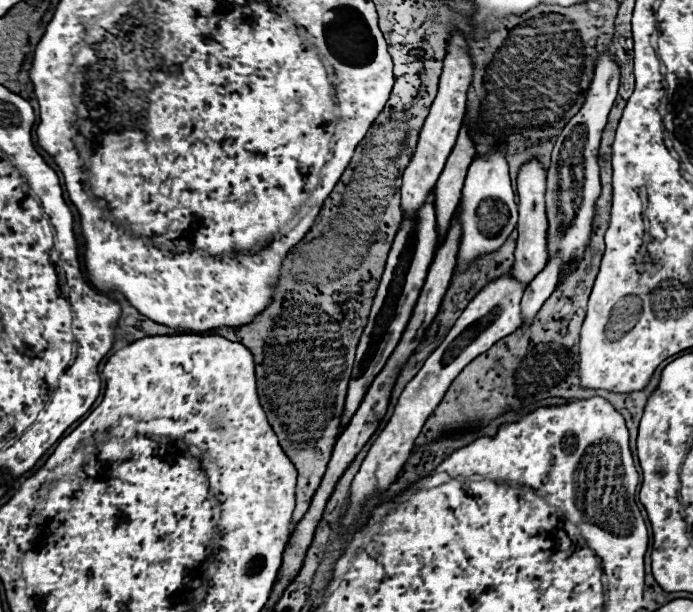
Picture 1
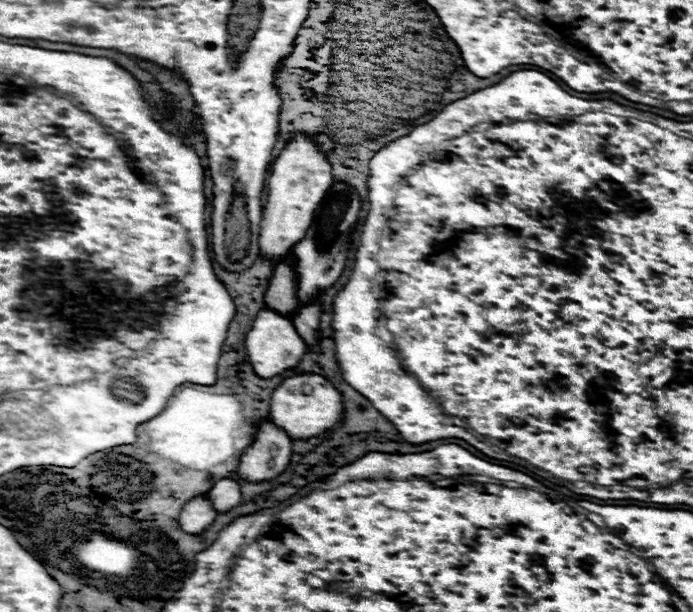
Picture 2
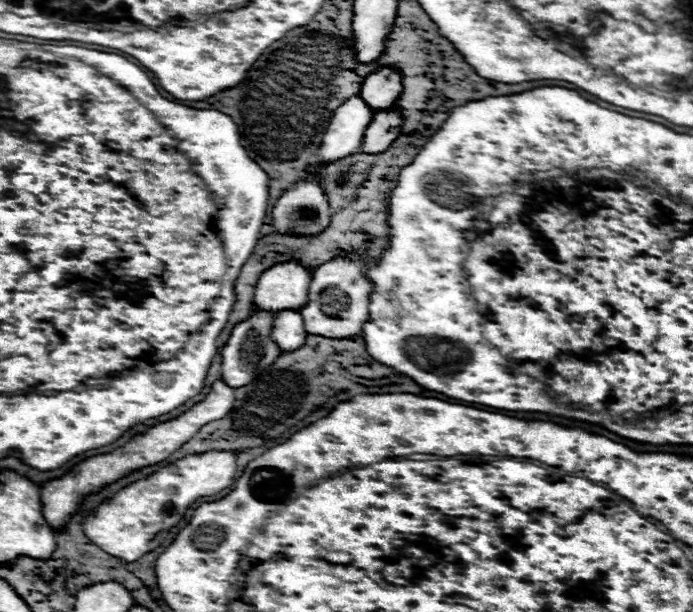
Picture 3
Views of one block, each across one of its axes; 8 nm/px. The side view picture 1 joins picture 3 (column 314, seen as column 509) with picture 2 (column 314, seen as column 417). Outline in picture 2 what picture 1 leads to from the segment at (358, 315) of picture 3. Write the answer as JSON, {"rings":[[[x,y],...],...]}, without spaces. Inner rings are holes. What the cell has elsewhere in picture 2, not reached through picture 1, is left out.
{"rings":[[[302,374],[284,378],[284,382],[274,390],[270,400],[270,416],[278,428],[282,428],[292,442],[310,440],[336,430],[342,424],[342,396],[340,392],[318,374]]]}

